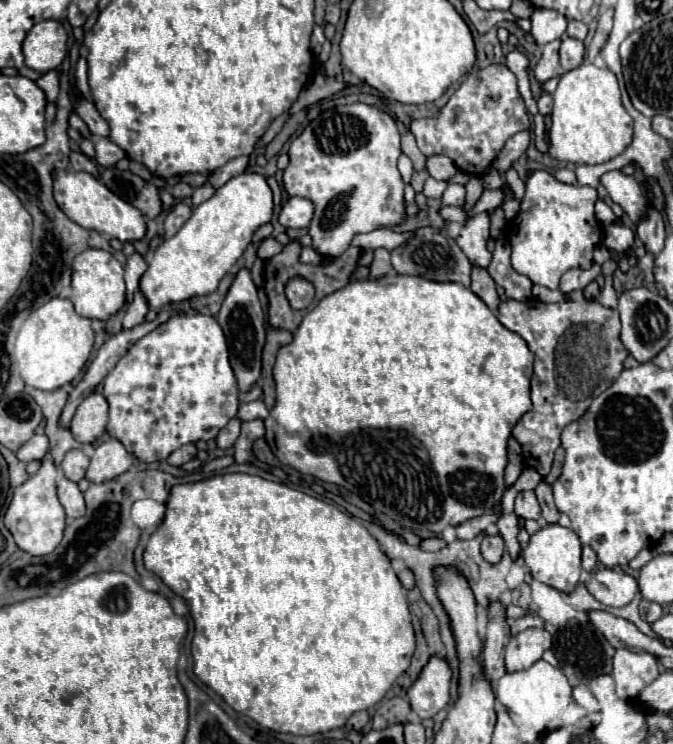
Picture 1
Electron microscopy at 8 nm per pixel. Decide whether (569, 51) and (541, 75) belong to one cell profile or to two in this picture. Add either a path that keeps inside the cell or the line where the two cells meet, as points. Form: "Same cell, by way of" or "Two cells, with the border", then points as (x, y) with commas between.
Two cells, with the border (562, 38), (562, 44), (560, 45), (559, 50), (559, 60), (563, 72)

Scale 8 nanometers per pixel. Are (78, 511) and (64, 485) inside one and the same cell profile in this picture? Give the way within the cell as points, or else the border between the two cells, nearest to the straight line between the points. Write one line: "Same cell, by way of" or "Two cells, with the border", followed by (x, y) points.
Same cell, by way of (74, 496)

